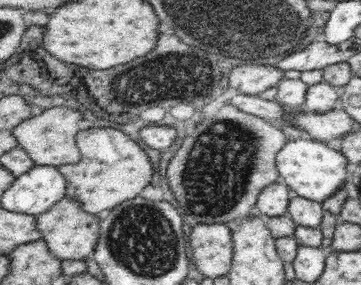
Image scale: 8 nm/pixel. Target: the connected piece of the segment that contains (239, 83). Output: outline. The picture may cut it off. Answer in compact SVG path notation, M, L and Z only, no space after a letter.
M262 64L234 67L230 74L230 87L247 96L257 96L286 80L280 68Z

